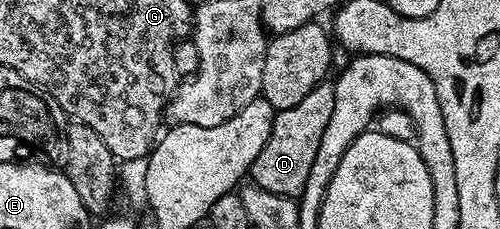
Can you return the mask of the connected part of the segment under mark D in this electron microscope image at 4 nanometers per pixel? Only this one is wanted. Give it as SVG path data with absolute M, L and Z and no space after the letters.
M323 81L315 85L312 93L304 97L304 101L292 105L292 109L284 109L275 114L271 136L268 137L267 143L260 150L260 155L256 157L248 172L249 178L254 178L251 179L253 186L268 189L268 193L277 195L301 196L302 190L308 185L308 175L312 173L312 161L316 161L316 152L320 149L320 137L324 137L324 129L328 129L328 120L332 117L332 105L336 105L333 82Z

